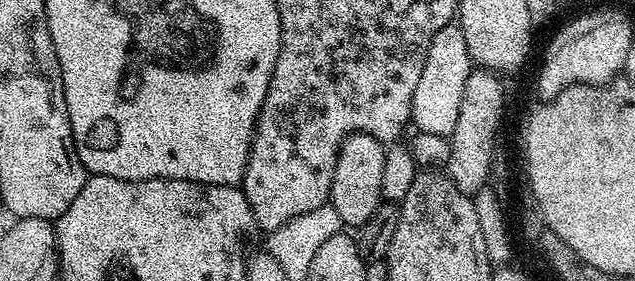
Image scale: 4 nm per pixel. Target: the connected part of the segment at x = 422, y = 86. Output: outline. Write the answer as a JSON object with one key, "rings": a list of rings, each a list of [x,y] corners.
{"rings":[[[451,22],[443,26],[443,30],[439,30],[439,34],[431,38],[415,98],[411,98],[409,119],[417,132],[446,138],[453,135],[455,122],[459,118],[459,102],[463,102],[463,86],[467,86],[467,78],[474,68],[474,62],[467,50],[467,38],[463,38],[460,23]]]}

